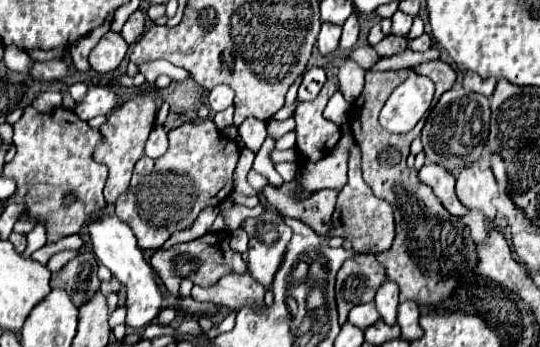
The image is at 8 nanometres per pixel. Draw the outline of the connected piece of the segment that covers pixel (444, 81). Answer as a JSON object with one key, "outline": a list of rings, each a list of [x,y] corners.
{"outline":[[[440,59],[421,63],[415,66],[414,70],[420,70],[422,75],[432,77],[435,94],[431,106],[435,106],[440,96],[450,90],[454,86],[454,82],[456,82],[456,70]]]}

